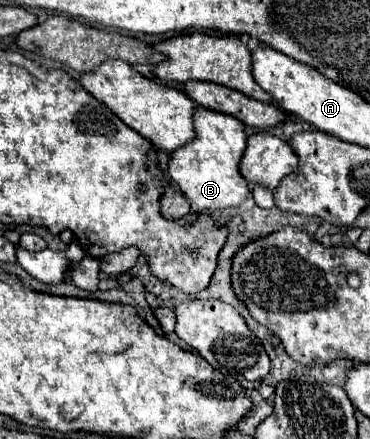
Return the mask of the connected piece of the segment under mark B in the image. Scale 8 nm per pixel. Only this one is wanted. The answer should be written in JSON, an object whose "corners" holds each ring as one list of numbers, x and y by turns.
{"corners":[[198,107,194,113,196,139,174,151,168,161,168,173,178,191,190,203,192,215,210,215,222,209,242,205,250,195,250,183,240,175,240,161,246,149,246,127,236,117]]}

